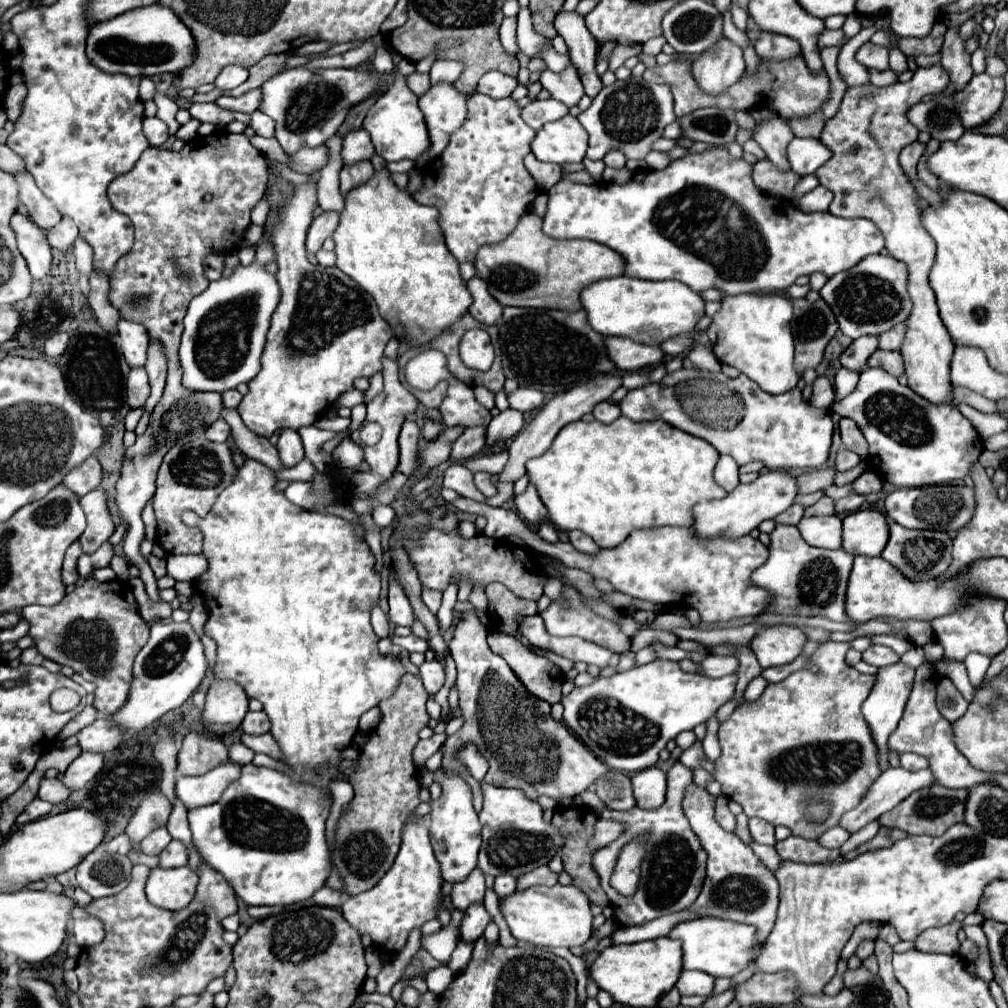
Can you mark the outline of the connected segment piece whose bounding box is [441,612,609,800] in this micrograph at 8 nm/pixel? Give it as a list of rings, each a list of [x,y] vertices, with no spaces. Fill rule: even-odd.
[[[475,612],[461,614],[449,640],[449,650],[457,664],[459,706],[463,706],[465,724],[453,736],[447,736],[441,746],[441,770],[445,774],[451,774],[447,768],[453,768],[455,748],[467,740],[475,740],[485,744],[481,750],[487,750],[489,772],[485,782],[501,788],[519,788],[531,800],[537,800],[541,794],[555,800],[563,796],[575,798],[597,778],[605,776],[609,768],[597,760],[597,756],[593,756],[561,722],[555,722],[551,718],[551,706],[529,696],[507,662],[489,650],[487,628]],[[483,706],[487,706],[487,714],[481,712]]]

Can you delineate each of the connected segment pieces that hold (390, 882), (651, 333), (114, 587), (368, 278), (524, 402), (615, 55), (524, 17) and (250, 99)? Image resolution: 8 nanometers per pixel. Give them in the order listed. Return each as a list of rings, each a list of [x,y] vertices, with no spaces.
[[[419,804],[413,814],[403,824],[401,850],[395,858],[391,870],[381,878],[381,882],[367,892],[347,898],[341,906],[345,920],[359,932],[369,934],[375,944],[387,946],[387,952],[397,952],[403,948],[407,934],[415,926],[423,926],[427,920],[437,918],[437,896],[441,892],[439,864],[433,856],[425,816],[431,812],[429,804]]]
[[[627,276],[603,278],[589,284],[581,290],[579,300],[595,332],[603,336],[625,336],[639,344],[661,344],[671,336],[693,332],[705,306],[703,298],[685,284],[673,280],[649,282]]]
[[[95,578],[81,582],[59,604],[25,606],[21,616],[31,624],[29,636],[45,658],[71,666],[87,682],[95,684],[95,708],[109,718],[129,696],[133,660],[149,640],[149,624],[139,616],[139,606],[127,582],[97,582]]]
[[[383,170],[375,172],[369,182],[347,194],[345,210],[341,212],[339,226],[333,232],[337,268],[351,276],[375,298],[383,320],[389,322],[393,330],[393,336],[399,342],[409,342],[411,348],[425,346],[429,340],[435,340],[435,336],[441,336],[441,332],[445,332],[449,324],[461,320],[461,316],[465,316],[473,304],[467,282],[461,278],[459,262],[445,246],[445,238],[437,224],[437,214],[437,208],[421,206],[409,196],[409,192],[399,190],[389,180],[389,172]]]
[[[517,388],[509,396],[509,404],[513,410],[519,410],[519,412],[535,412],[545,404],[545,394],[533,388]]]
[[[625,44],[625,46],[617,46],[611,56],[609,56],[609,70],[615,72],[627,58],[631,56],[637,56],[641,52],[641,46],[639,44]]]
[[[522,8],[517,16],[517,42],[521,52],[527,58],[541,58],[541,48],[549,46],[551,40],[545,40],[545,36],[537,34],[531,30],[531,23],[528,21],[528,13],[531,13],[529,8]]]
[[[255,88],[255,90],[249,90],[247,94],[239,96],[239,98],[229,98],[229,96],[221,96],[215,100],[217,104],[221,104],[223,108],[227,110],[239,110],[239,112],[253,112],[259,108],[259,102],[261,102],[261,88]]]

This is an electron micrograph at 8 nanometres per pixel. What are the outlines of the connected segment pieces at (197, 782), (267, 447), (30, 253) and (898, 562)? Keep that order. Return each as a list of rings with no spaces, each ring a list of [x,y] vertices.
[[[227,762],[217,766],[215,770],[203,774],[203,776],[191,776],[191,778],[179,778],[175,792],[177,798],[185,804],[185,808],[201,808],[205,804],[213,804],[221,798],[223,790],[239,778],[241,766],[235,762]]]
[[[223,408],[223,410],[221,410],[221,418],[227,420],[227,424],[231,426],[231,436],[233,436],[233,440],[235,440],[237,448],[239,448],[247,458],[259,460],[261,464],[269,466],[269,468],[275,470],[275,472],[285,468],[285,466],[281,464],[281,458],[279,458],[277,448],[271,446],[267,438],[249,432],[247,426],[243,424],[243,420],[241,420],[241,416],[239,416],[237,410]]]
[[[15,214],[11,218],[11,226],[17,234],[19,252],[27,260],[33,280],[47,278],[51,272],[51,246],[47,244],[45,232],[23,214]]]
[[[889,522],[889,542],[881,556],[899,568],[911,580],[927,580],[941,576],[951,564],[951,538],[947,532],[937,530],[909,530],[901,524]]]

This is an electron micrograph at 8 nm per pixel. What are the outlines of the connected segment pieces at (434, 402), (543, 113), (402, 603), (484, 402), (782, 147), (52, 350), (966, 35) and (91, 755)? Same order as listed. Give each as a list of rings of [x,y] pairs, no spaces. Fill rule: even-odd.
[[[443,380],[443,382],[439,382],[439,384],[437,384],[433,390],[429,390],[429,392],[415,390],[415,396],[417,396],[417,400],[419,400],[425,408],[433,410],[433,408],[439,408],[439,404],[443,402],[447,388],[449,388],[449,382],[447,382],[447,380]]]
[[[547,98],[547,100],[533,100],[531,104],[527,104],[523,108],[521,116],[533,130],[539,130],[543,124],[559,120],[567,112],[569,112],[569,108],[565,104],[561,104],[561,102],[553,100],[553,98]]]
[[[389,582],[389,620],[397,626],[411,626],[415,616],[413,608],[397,582]]]
[[[477,386],[477,388],[473,388],[473,392],[475,392],[475,398],[481,406],[485,406],[487,410],[495,408],[495,394],[491,390],[487,390],[485,386]]]
[[[761,120],[755,130],[755,142],[765,150],[767,160],[771,160],[781,172],[789,172],[791,164],[787,160],[787,144],[795,138],[791,128],[783,120]]]
[[[57,332],[57,334],[53,334],[51,338],[47,338],[47,342],[45,342],[45,354],[47,356],[61,356],[63,352],[65,352],[65,348],[67,348],[67,342],[69,342],[69,334],[67,332]]]
[[[972,17],[968,19],[959,28],[959,35],[963,40],[971,38],[975,33],[977,33],[980,36],[982,32],[984,32],[983,29],[976,24]]]
[[[83,752],[77,760],[73,760],[63,774],[63,784],[71,790],[83,788],[87,782],[91,782],[97,772],[103,768],[103,754],[97,752]]]

